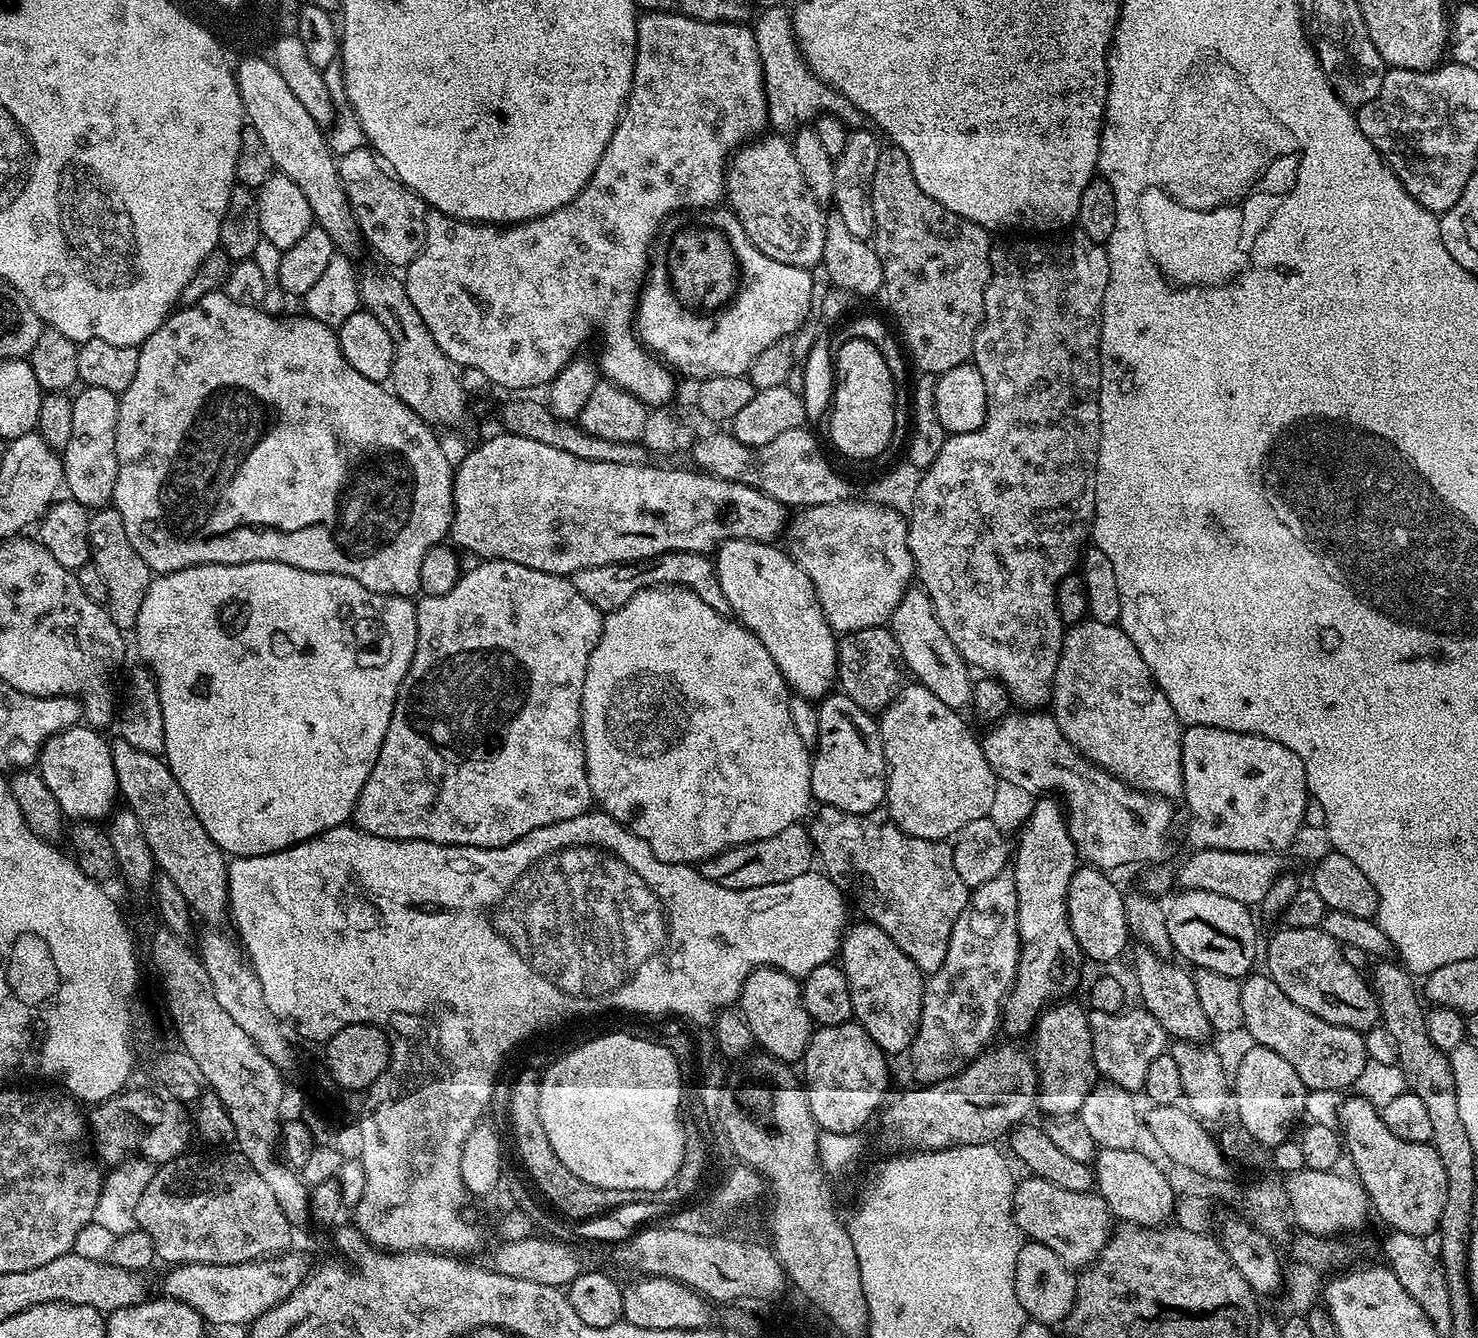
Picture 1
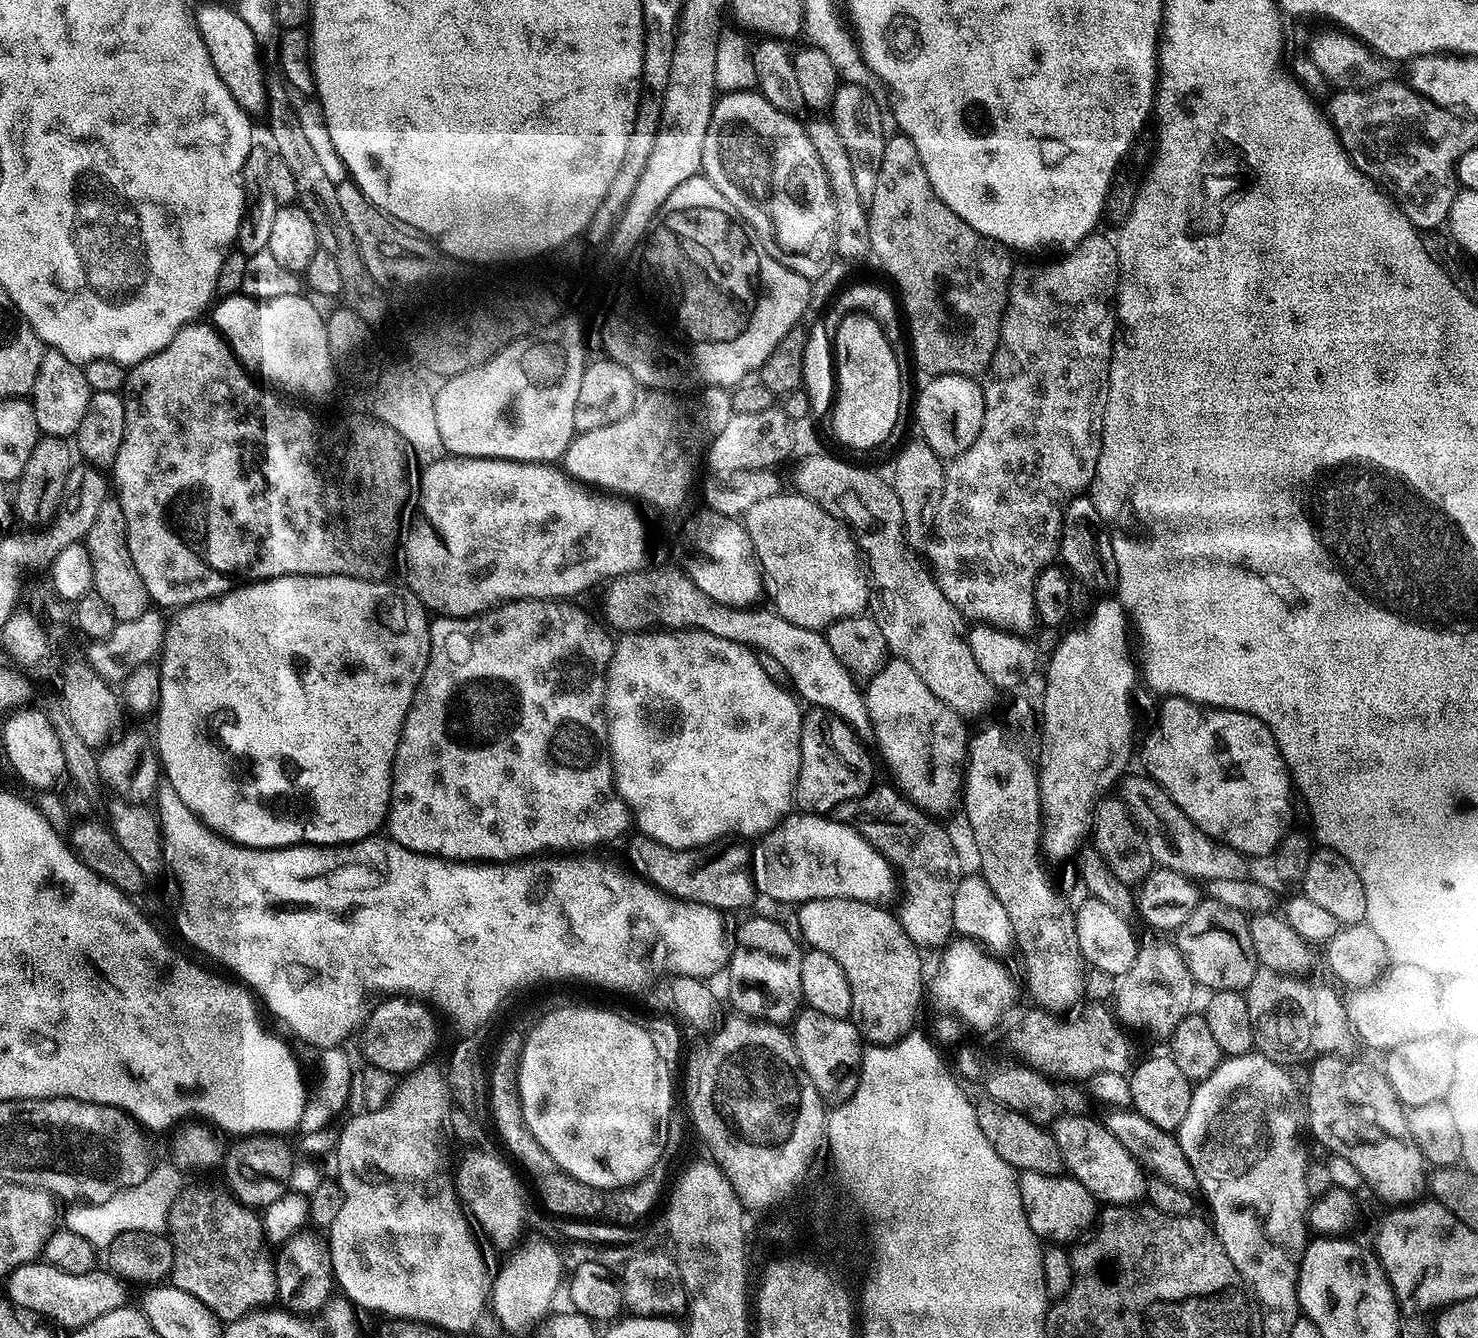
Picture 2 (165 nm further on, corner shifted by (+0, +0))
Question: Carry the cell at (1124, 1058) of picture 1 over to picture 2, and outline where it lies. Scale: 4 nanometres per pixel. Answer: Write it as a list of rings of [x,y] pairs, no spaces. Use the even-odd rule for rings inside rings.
[[[1175,943],[1160,944],[1157,948],[1152,944],[1141,945],[1137,947],[1134,966],[1130,966],[1130,970],[1117,979],[1114,1016],[1125,1029],[1137,1028],[1164,1042],[1171,1037],[1174,1026],[1178,1026],[1178,1022],[1193,1011],[1192,999],[1196,992],[1198,985]]]

